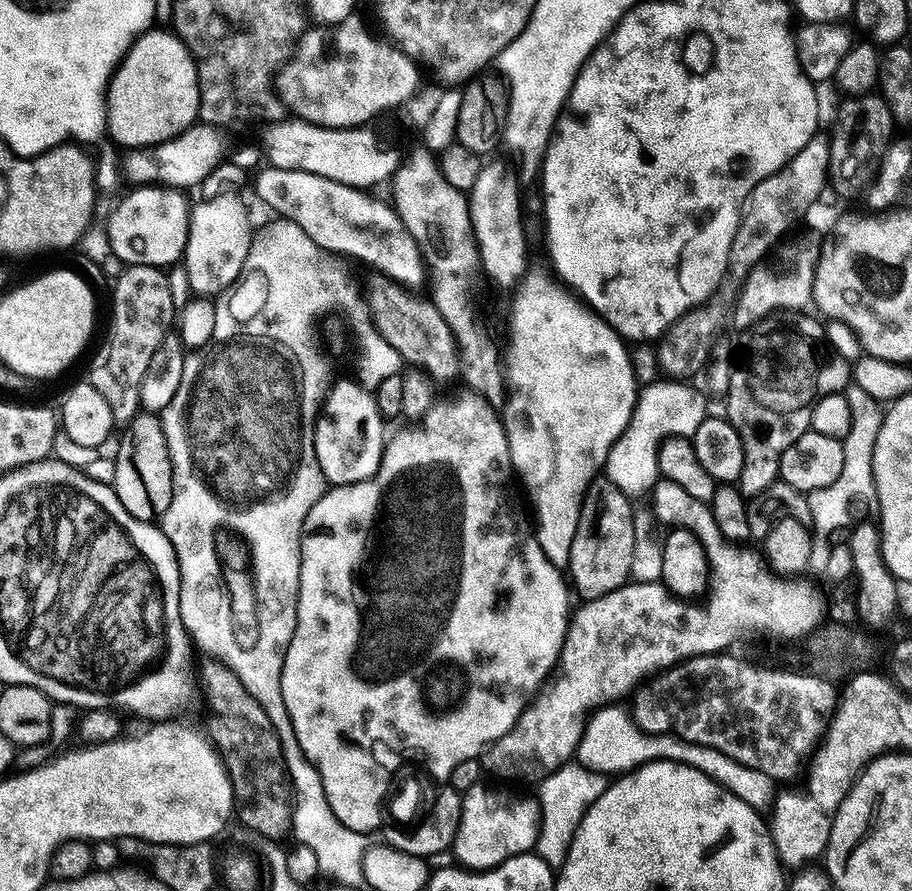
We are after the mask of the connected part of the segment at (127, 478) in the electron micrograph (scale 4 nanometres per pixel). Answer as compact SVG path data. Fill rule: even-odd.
M137 414L123 429L120 449L114 452L116 469L111 482L118 498L134 518L149 522L168 511L172 494L172 463L166 446L166 434L161 417L156 414Z

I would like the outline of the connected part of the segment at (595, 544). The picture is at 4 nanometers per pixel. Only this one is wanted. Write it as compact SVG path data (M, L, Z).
M597 478L588 485L566 569L571 587L575 595L576 592L580 595L581 601L602 598L629 583L636 524L632 504L630 497L622 494L622 490L618 490L618 486L611 484L607 478Z

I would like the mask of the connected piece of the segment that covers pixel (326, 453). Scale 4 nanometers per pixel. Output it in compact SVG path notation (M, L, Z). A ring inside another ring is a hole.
M352 378L336 382L316 424L318 466L322 466L322 474L329 485L362 482L376 473L384 457L384 423L385 417L369 389Z

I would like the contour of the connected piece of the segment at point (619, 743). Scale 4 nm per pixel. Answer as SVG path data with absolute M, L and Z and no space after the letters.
M601 706L587 717L575 755L575 759L585 768L601 774L623 774L634 768L641 768L643 764L649 764L652 760L672 760L675 764L688 764L691 768L702 770L702 774L706 774L714 782L742 798L742 802L746 802L746 806L750 806L755 812L764 814L773 807L778 788L766 774L750 766L742 766L742 762L734 762L734 758L718 750L686 742L675 734L647 732L636 723L629 709L627 712L620 707L624 706Z

